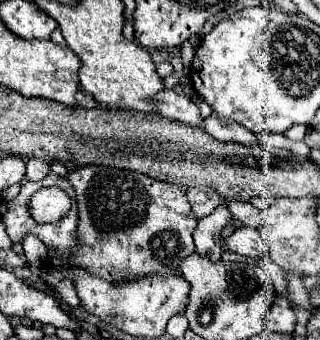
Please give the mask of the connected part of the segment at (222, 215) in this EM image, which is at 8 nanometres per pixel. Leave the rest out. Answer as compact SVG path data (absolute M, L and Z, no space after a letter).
M224 200L210 216L198 220L198 228L194 230L194 242L196 252L210 258L220 260L222 254L222 230L232 224L232 214L228 210L228 200Z

